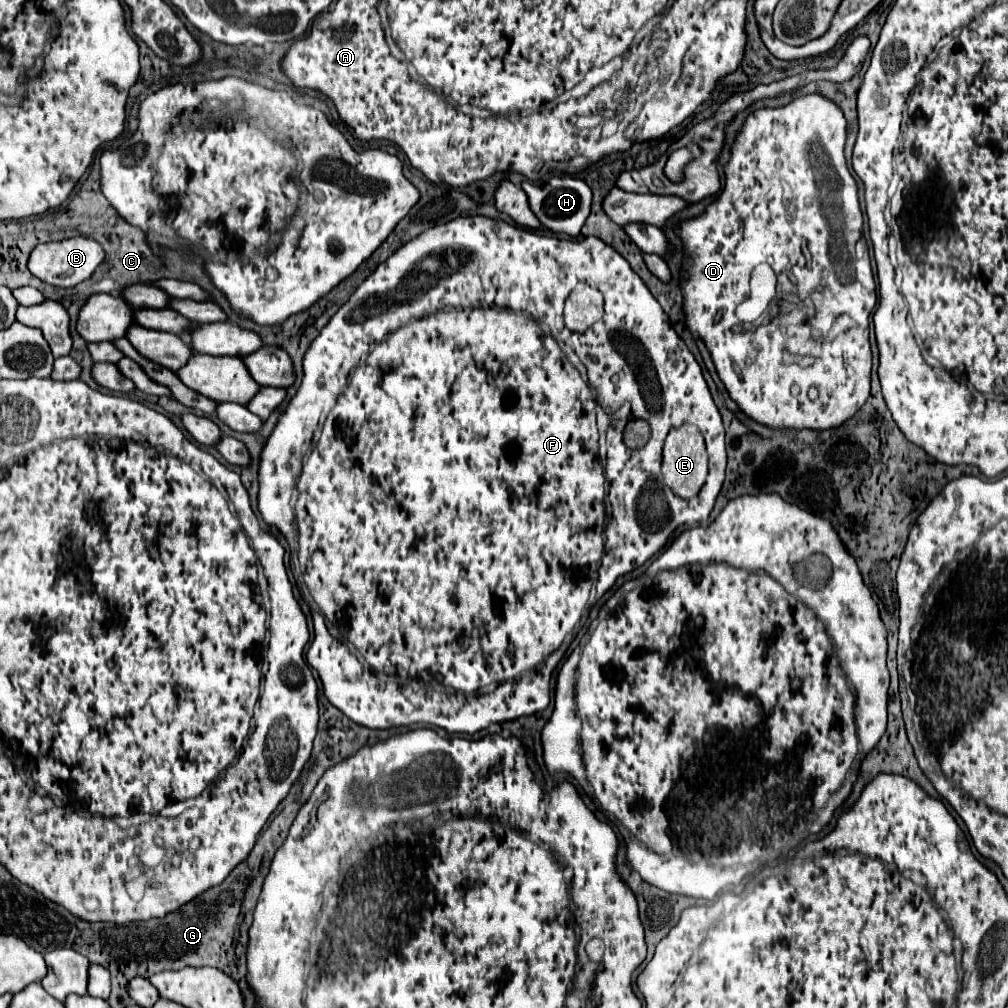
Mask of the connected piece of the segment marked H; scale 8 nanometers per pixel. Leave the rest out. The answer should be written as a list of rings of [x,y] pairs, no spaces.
[[[563,176],[563,178],[551,178],[549,182],[545,182],[541,186],[535,186],[531,182],[523,182],[523,190],[529,198],[531,210],[541,220],[543,226],[547,226],[553,232],[563,232],[569,236],[577,236],[581,232],[581,228],[591,212],[591,200],[593,200],[593,192],[583,180]]]

